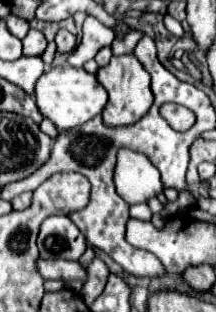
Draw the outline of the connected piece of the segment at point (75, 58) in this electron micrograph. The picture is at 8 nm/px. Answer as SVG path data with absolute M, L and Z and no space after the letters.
M87 17L83 23L83 39L79 47L67 57L69 65L83 65L95 57L95 53L109 46L115 38L112 29L99 23L95 17Z

